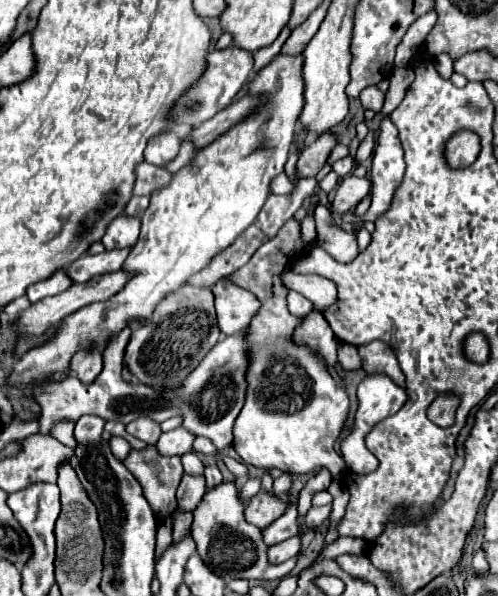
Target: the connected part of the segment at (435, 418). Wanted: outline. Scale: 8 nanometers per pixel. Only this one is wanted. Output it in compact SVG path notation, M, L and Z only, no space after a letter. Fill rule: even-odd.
M442 395L427 409L428 418L440 427L450 427L454 423L456 405L458 399L454 395Z

